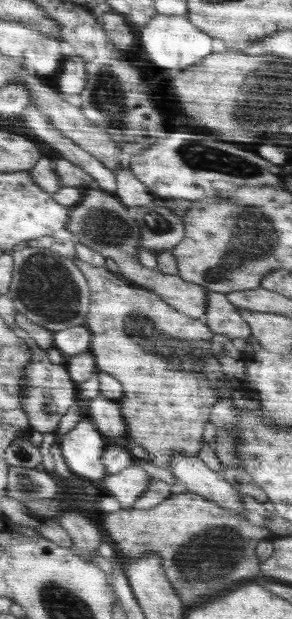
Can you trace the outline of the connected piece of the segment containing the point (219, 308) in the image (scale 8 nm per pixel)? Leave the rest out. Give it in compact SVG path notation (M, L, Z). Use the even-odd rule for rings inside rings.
M207 291L209 295L208 311L205 315L205 324L212 333L229 338L245 338L251 335L248 323L240 317L236 307L227 298L227 294Z

